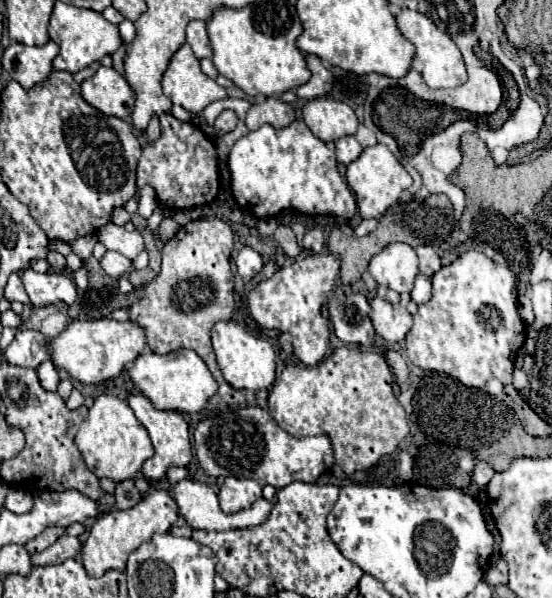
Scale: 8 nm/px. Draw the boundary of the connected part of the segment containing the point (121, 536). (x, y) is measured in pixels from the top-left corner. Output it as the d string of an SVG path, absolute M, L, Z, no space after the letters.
M155 490L145 494L133 508L129 510L111 510L103 514L91 528L91 534L81 548L81 562L89 576L99 578L107 570L125 570L127 558L131 552L135 552L143 542L151 540L155 532L169 532L169 528L175 524L179 516L177 502L171 498L165 490Z

